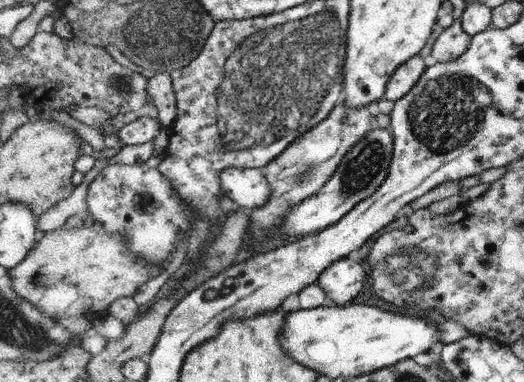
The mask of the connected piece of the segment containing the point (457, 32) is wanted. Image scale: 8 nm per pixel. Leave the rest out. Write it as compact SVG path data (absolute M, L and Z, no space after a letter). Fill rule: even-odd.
M455 19L436 39L431 55L438 62L458 59L470 45L471 37L463 30L461 20Z

